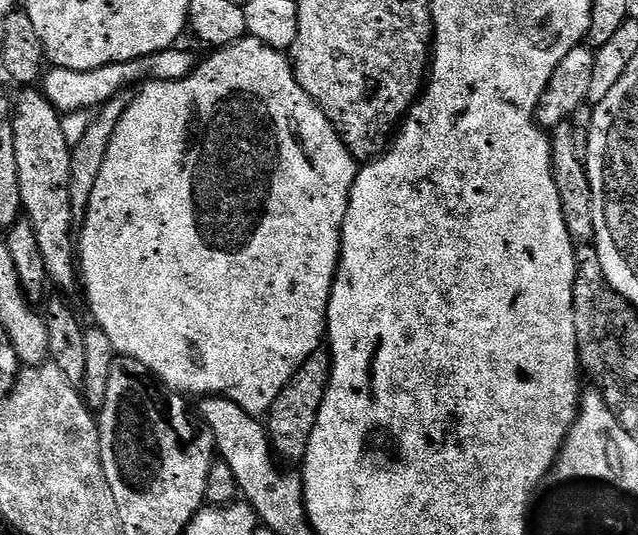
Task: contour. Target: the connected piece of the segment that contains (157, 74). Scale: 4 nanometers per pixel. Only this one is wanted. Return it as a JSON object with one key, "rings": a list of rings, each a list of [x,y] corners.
{"rings":[[[172,48],[162,50],[156,54],[150,54],[144,58],[138,58],[132,62],[118,62],[101,68],[93,68],[89,72],[77,72],[69,68],[56,66],[48,69],[41,79],[43,95],[54,104],[60,112],[81,110],[84,112],[94,111],[103,106],[113,96],[122,93],[133,82],[172,82],[175,78],[183,78],[191,73],[197,65],[197,58],[194,58],[187,50]]]}

